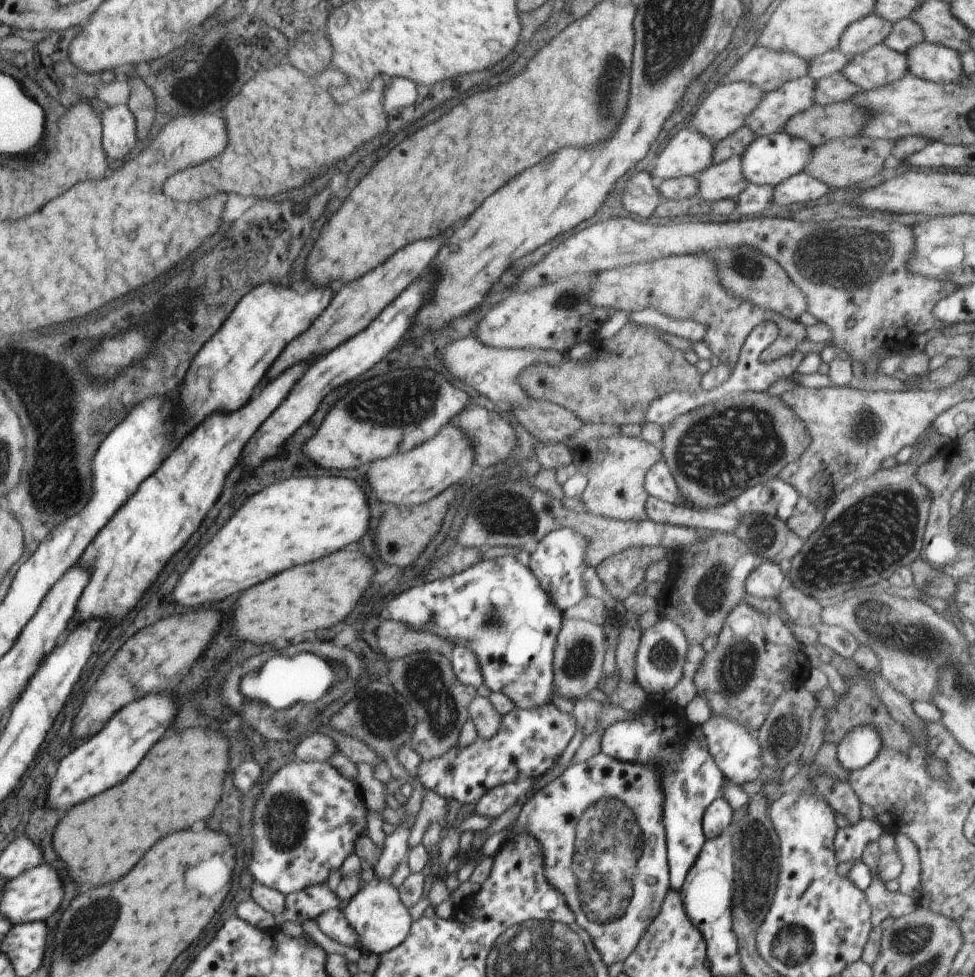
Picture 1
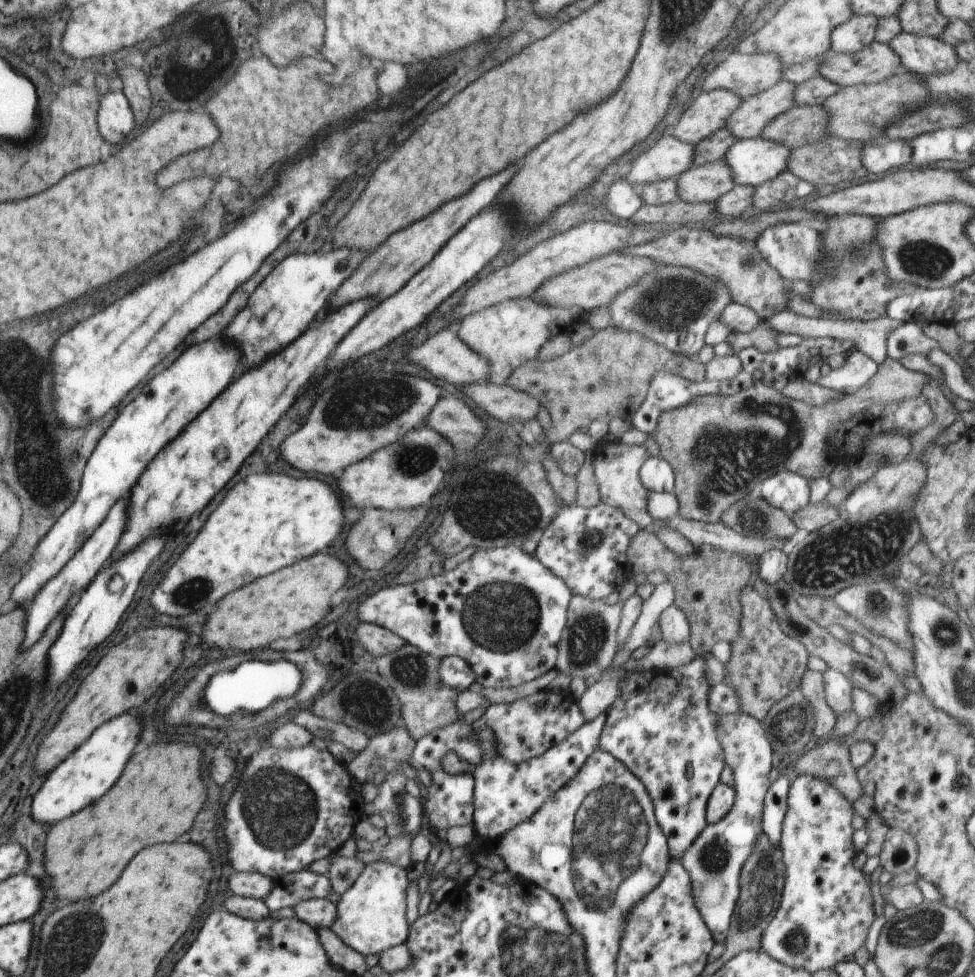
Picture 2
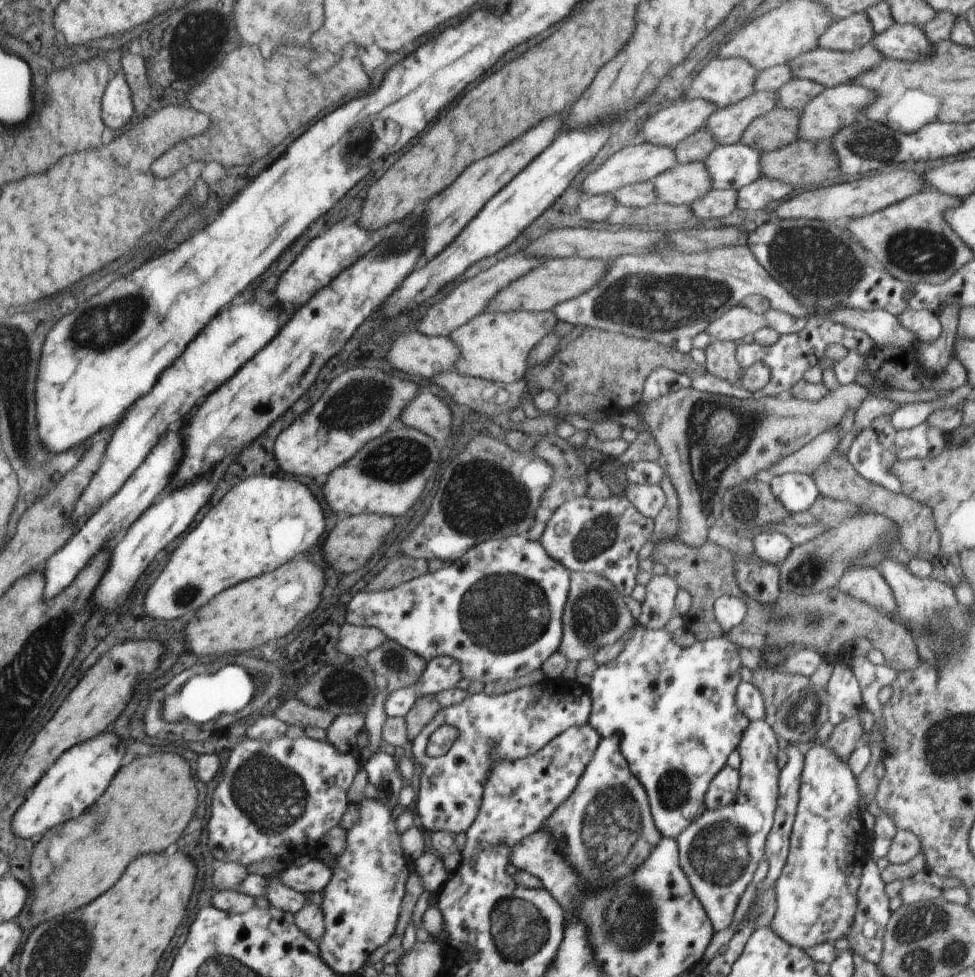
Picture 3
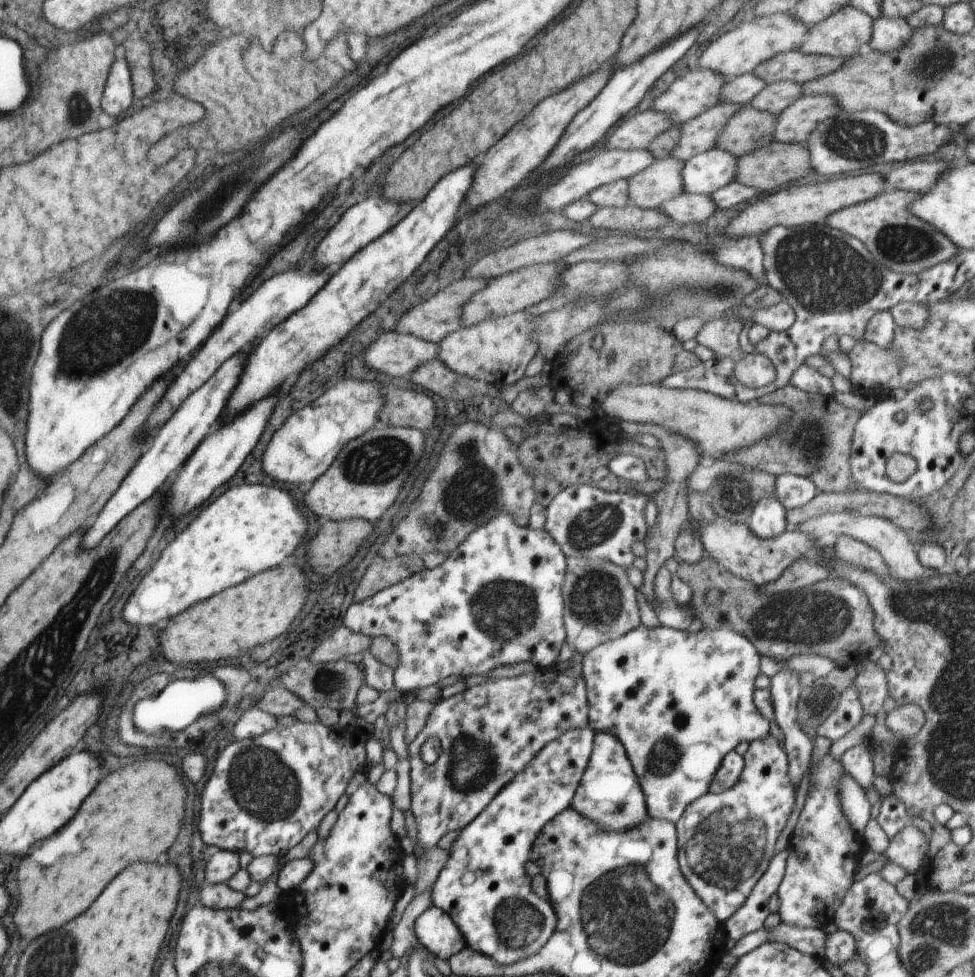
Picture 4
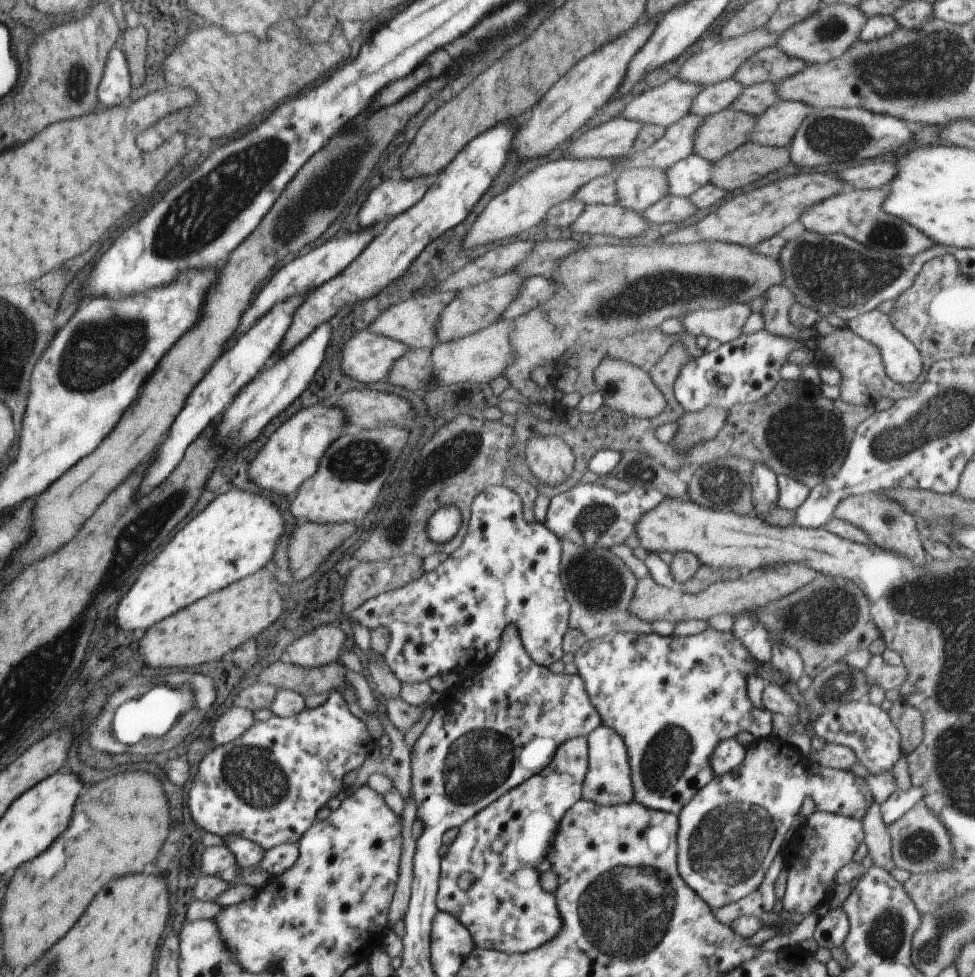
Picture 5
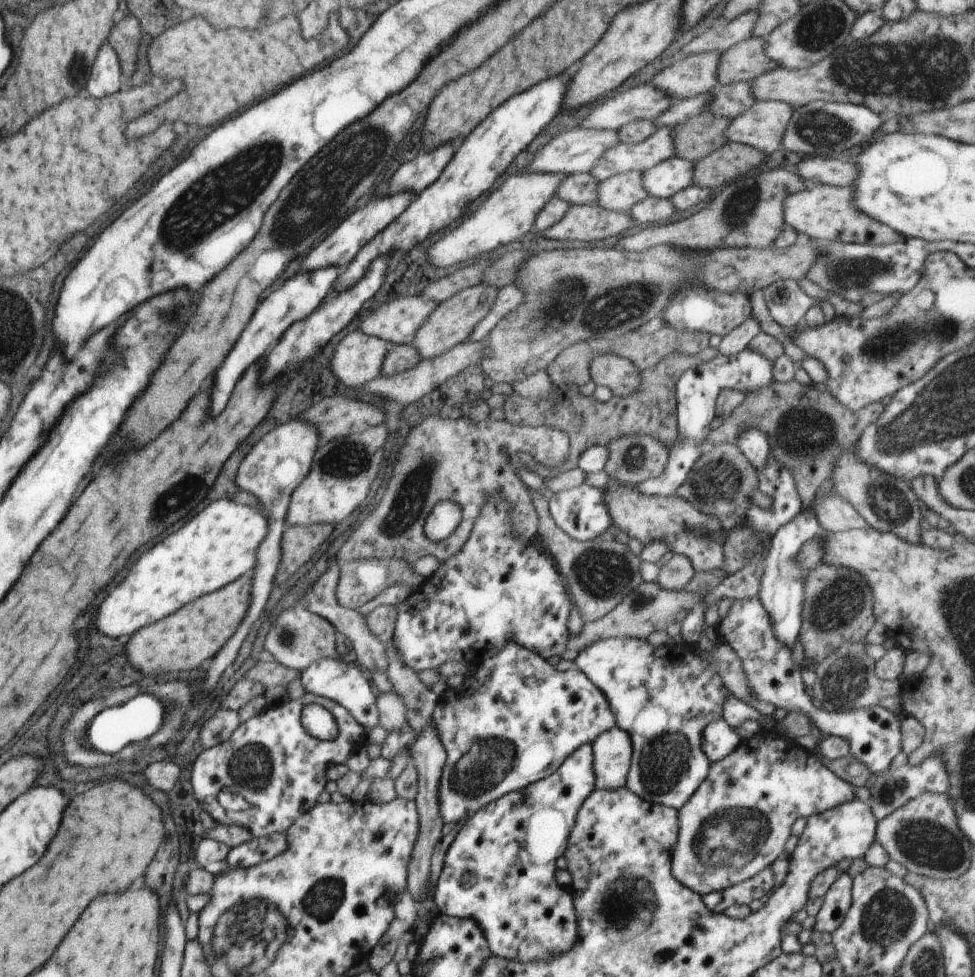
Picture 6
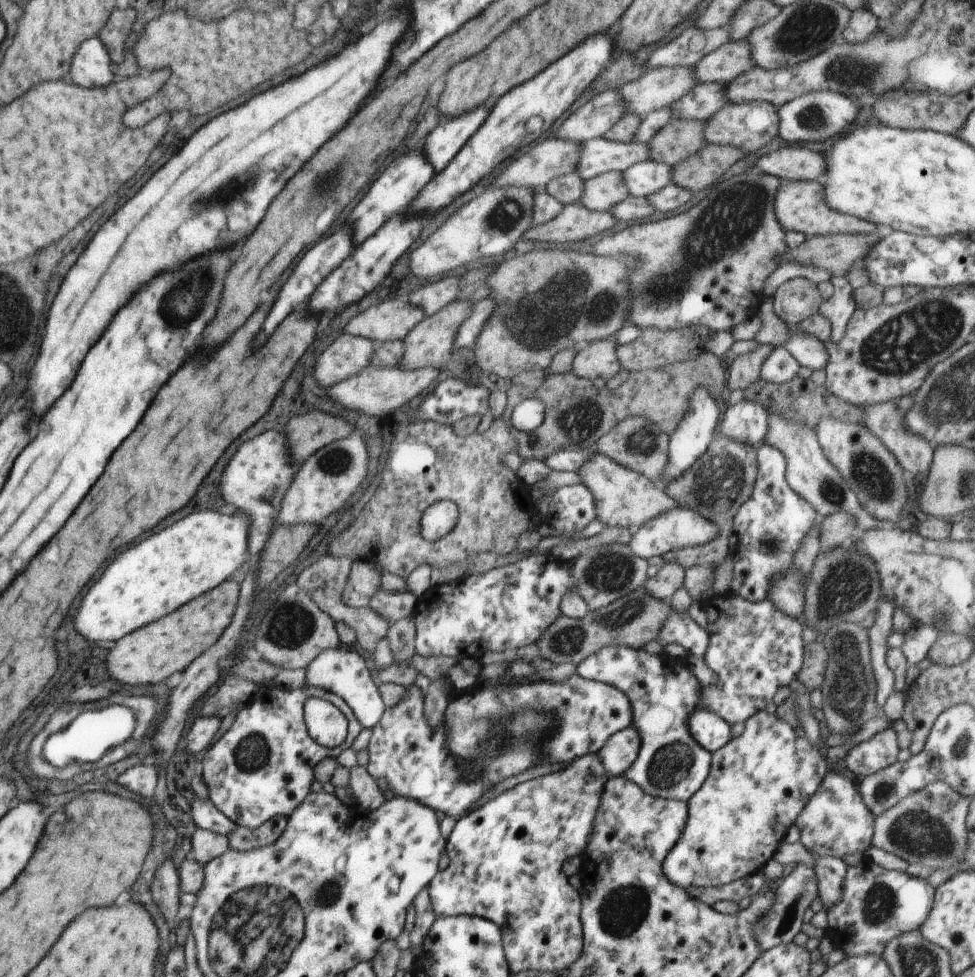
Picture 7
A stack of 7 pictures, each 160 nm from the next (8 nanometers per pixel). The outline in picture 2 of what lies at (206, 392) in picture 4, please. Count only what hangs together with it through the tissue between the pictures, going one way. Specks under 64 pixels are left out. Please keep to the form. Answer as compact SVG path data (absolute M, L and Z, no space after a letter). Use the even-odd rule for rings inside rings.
M120 500L120 502L112 508L103 524L95 530L95 533L92 534L91 538L84 544L83 548L64 565L64 568L60 570L55 577L52 577L51 580L43 586L40 593L34 598L32 610L27 610L28 634L26 634L26 638L24 638L24 646L20 646L22 650L28 650L32 644L36 644L36 642L42 638L44 630L48 628L48 624L50 624L56 616L68 612L68 604L70 604L70 600L72 600L76 594L80 594L80 588L86 590L91 582L95 580L94 576L96 576L96 572L100 572L100 570L104 568L106 560L110 558L110 554L114 552L116 544L118 544L120 538L122 538L124 524L126 524L126 500Z

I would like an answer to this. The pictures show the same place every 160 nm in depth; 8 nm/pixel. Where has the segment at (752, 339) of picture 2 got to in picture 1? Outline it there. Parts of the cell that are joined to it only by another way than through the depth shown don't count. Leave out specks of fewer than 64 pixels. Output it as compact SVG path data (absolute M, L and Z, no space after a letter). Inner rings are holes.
M699 255L666 256L652 262L640 262L630 266L620 266L612 270L596 272L596 282L590 286L588 296L590 306L626 311L634 317L646 308L656 308L668 318L694 320L708 326L703 344L722 364L734 368L739 363L740 352L752 330L766 321L776 323L780 332L770 344L760 362L774 362L782 356L795 352L796 346L806 340L806 327L800 321L792 321L779 313L758 308L748 300L736 298L723 290L717 281L716 262L712 258Z

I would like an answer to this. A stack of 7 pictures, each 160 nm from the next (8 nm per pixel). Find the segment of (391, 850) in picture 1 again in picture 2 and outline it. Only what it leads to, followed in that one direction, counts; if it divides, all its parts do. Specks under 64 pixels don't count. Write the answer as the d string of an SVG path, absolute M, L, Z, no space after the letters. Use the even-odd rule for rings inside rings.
M386 772L379 786L379 795L372 804L365 806L365 817L380 814L386 821L386 834L389 838L410 835L415 837L420 833L424 816L422 804L416 797L405 791L406 777L400 773L392 775Z

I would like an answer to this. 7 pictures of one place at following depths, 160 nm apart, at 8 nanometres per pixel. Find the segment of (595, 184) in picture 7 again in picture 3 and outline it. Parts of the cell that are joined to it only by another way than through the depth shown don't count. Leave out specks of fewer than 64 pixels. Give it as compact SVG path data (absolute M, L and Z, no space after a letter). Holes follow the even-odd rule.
M703 161L679 163L654 179L657 202L690 206L706 196L713 182Z

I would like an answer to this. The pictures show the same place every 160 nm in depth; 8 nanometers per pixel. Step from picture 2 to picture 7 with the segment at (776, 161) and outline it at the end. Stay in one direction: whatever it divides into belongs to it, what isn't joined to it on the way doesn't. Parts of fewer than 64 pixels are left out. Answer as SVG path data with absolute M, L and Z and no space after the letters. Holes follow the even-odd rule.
M638 162L623 173L623 180L630 197L646 197L671 183L672 167L664 162Z

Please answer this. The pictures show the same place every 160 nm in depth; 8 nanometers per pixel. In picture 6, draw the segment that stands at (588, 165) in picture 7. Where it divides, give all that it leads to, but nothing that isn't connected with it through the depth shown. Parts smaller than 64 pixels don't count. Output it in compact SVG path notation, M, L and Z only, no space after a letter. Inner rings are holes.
M662 126L647 140L639 144L619 143L612 148L608 148L596 160L590 174L596 180L604 181L626 171L641 171L644 173L652 166L673 157L675 157L675 150L672 127Z

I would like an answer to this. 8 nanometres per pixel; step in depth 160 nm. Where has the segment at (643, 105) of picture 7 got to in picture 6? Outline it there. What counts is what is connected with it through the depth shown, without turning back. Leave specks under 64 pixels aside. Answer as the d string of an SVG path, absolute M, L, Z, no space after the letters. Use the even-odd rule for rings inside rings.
M706 52L678 57L650 84L666 92L673 101L684 100L711 92L718 85L716 70L720 64L719 52Z

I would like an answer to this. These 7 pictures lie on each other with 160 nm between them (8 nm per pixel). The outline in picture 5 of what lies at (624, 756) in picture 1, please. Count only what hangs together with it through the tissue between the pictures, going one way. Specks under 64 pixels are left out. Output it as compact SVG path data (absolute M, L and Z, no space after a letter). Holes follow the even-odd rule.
M708 628L696 635L678 637L659 636L655 633L617 633L604 636L592 641L587 641L574 655L574 664L578 669L578 675L584 680L586 693L590 703L598 712L601 725L612 728L624 740L629 755L629 766L631 769L631 780L635 793L634 801L645 808L665 811L678 816L682 808L698 793L705 788L714 778L715 773L711 768L711 757L715 754L716 748L734 734L749 733L756 740L771 736L773 726L773 713L767 709L756 708L747 696L748 678L757 675L759 663L750 652L740 643L733 632L721 632Z

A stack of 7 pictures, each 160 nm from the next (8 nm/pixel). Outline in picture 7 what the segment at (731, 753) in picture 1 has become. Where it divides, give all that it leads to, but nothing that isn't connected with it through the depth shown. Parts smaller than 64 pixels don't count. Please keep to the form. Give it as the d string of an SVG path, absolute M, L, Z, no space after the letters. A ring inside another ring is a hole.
M760 710L750 716L744 726L741 736L712 753L710 774L702 788L688 801L686 828L662 862L664 876L682 889L723 886L762 870L826 776L827 760L805 736L796 736L792 725L776 713Z

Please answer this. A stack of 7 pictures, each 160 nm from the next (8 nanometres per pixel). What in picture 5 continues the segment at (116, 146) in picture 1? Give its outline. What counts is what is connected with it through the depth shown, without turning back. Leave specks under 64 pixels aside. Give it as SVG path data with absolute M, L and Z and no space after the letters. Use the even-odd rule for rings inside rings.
M120 48L111 50L103 80L98 88L99 102L106 106L120 106L130 96L130 75L126 58Z

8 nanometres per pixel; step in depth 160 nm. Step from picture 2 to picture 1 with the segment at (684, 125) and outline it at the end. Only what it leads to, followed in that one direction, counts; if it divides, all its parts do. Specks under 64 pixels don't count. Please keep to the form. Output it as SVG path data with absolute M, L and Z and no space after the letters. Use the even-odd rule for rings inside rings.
M736 81L728 84L715 84L702 97L698 110L691 114L687 125L696 130L698 134L706 136L714 144L739 130L744 125L746 116L760 104L763 96L763 90L756 83Z

